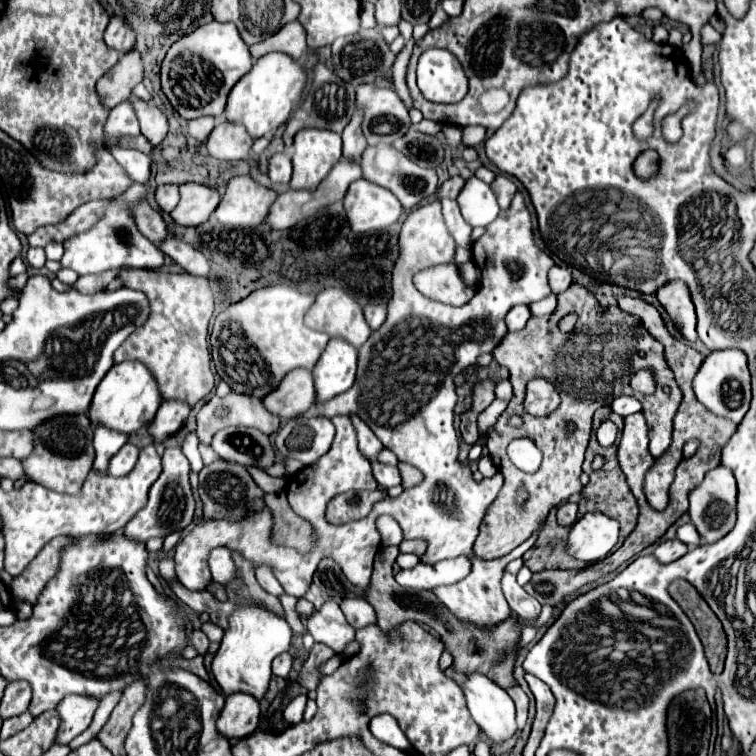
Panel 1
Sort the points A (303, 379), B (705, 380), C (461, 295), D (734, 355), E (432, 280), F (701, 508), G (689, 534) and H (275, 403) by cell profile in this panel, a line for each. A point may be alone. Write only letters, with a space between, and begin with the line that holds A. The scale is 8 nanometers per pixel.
A H
B D
C E
F
G

